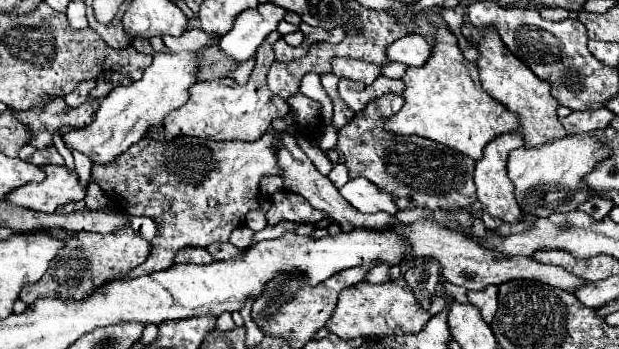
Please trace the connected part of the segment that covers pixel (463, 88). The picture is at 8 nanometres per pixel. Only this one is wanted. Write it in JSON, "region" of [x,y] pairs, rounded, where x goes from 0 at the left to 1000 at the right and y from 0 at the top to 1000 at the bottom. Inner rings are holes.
{"region":[[[706,83],[700,163],[680,192],[661,192],[651,232],[654,301],[625,347],[625,375],[690,393],[771,461],[787,410],[806,387],[838,375],[842,364],[838,330],[826,324],[816,301],[780,261],[771,186],[745,158],[738,112],[725,83]]]}

